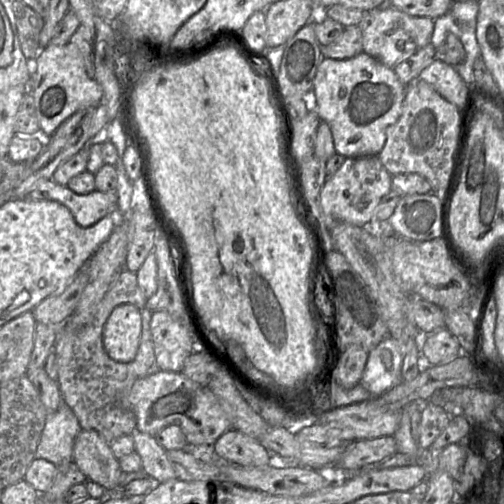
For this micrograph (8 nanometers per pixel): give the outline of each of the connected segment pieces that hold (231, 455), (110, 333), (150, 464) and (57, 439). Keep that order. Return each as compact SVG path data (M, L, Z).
M235 429L223 433L214 449L220 457L244 467L267 466L271 462L270 453L257 439Z
M132 304L115 307L103 329L103 344L109 357L121 363L133 361L141 331L141 309Z
M134 431L132 434L135 445L135 452L141 458L142 470L156 482L164 483L172 479L176 479L175 471L167 457L166 450L160 446L154 436Z
M62 400L58 409L47 415L46 423L37 446L35 458L48 460L56 466L65 462L73 461L74 441L81 429L82 428L75 413Z

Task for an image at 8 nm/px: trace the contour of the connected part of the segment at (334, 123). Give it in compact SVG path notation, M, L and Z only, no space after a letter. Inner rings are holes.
M361 52L346 59L323 57L308 100L320 120L329 125L336 153L346 158L366 157L378 155L384 147L388 129L402 113L406 88L393 67Z

